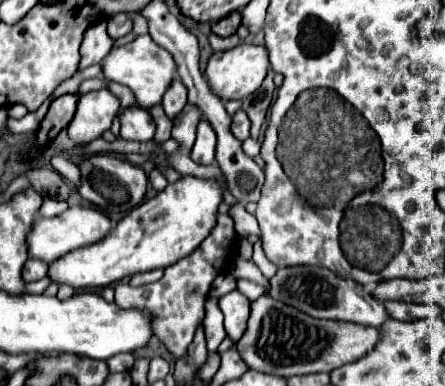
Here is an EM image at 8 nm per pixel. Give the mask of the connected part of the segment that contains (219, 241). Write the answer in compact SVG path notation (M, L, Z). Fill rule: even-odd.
M217 214L217 224L213 232L191 252L191 256L165 268L161 280L145 286L131 286L129 282L119 282L115 286L115 304L121 308L147 308L155 316L155 336L177 356L185 356L199 324L205 316L205 300L209 296L215 276L229 272L237 246L237 230L227 214Z

